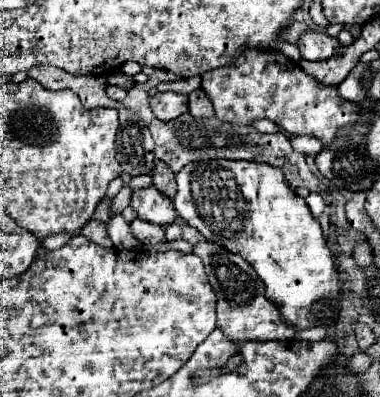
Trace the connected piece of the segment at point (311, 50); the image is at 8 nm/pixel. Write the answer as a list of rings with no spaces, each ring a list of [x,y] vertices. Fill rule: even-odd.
[[[310,30],[310,32],[302,34],[298,48],[300,48],[304,60],[316,62],[316,60],[328,60],[328,58],[336,56],[340,52],[342,44],[328,34],[320,34],[320,32]]]

